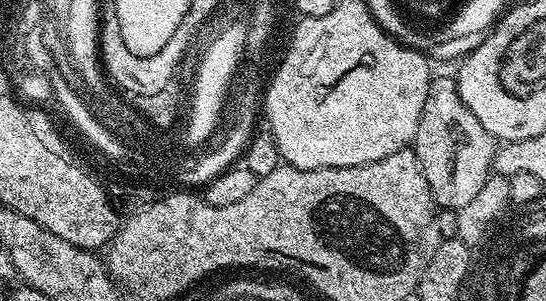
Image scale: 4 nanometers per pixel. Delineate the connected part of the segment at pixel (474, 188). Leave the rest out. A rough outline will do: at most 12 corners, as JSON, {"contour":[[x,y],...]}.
{"contour":[[433,77],[414,149],[433,203],[466,208],[496,137],[455,77]]}

